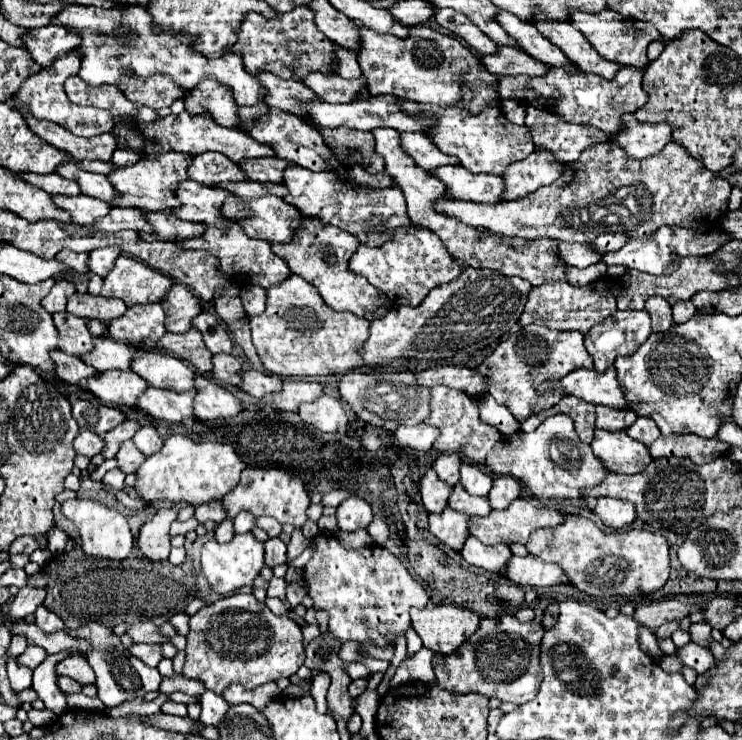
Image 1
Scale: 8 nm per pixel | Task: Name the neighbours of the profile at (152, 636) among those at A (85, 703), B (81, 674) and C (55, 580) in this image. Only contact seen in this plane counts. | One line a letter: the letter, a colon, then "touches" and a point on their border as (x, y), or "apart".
A: apart
B: apart
C: touches (145, 620)

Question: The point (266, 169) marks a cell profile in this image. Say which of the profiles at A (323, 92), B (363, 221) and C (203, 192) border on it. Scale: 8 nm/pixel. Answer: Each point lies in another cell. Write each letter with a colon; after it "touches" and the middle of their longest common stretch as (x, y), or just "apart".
A: apart
B: touches (282, 172)
C: apart

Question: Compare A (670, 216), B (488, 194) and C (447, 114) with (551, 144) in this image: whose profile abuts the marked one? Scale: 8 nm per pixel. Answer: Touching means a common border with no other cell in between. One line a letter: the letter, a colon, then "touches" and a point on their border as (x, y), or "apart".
A: touches (583, 151)
B: apart
C: touches (530, 136)

